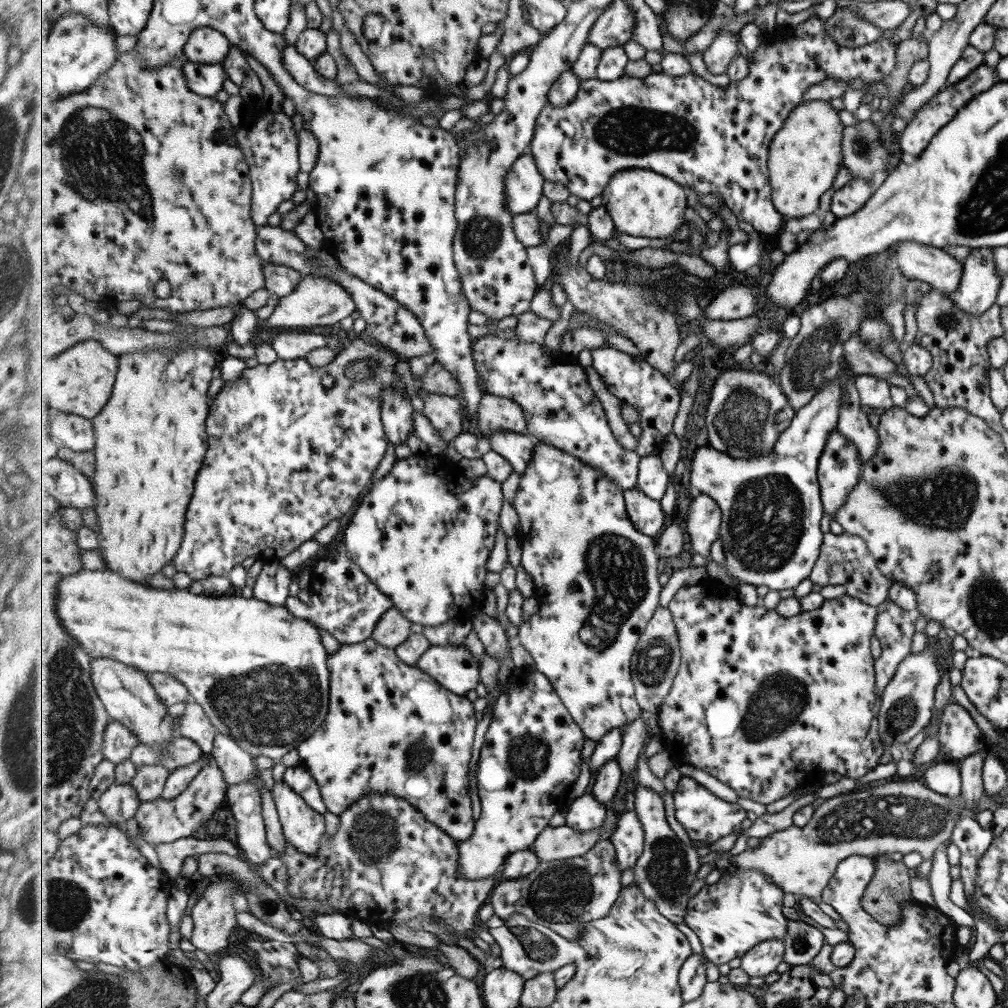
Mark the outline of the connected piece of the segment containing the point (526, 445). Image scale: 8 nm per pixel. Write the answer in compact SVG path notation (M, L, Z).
M495 431L487 438L486 449L492 449L504 456L522 475L532 461L536 439L528 433L515 431Z

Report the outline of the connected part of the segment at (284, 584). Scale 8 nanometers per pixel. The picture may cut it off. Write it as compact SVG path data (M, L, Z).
M280 560L266 562L263 572L256 576L254 597L274 606L291 606L292 572Z

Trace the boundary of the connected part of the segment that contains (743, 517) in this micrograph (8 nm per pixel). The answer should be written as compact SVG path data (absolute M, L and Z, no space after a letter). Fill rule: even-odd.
M843 356L843 365L833 380L824 380L822 390L801 407L794 416L789 428L782 432L774 452L755 457L736 459L730 453L721 452L710 444L699 447L691 463L690 483L698 488L702 494L707 494L717 501L722 512L721 536L725 547L727 571L733 578L742 580L743 584L752 586L766 586L769 590L782 592L799 587L799 582L809 578L810 572L817 562L817 552L821 543L819 520L823 516L819 489L817 488L818 460L827 444L831 432L838 422L839 410L845 403L844 384L851 377L855 378L853 365L846 363Z

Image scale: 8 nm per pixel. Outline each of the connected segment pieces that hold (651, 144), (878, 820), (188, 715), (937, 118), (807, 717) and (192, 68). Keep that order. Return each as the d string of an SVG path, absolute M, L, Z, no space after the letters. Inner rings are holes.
M810 15L802 23L799 23L793 30L782 31L780 29L779 34L776 34L773 30L769 35L769 41L773 41L773 44L759 45L755 52L750 54L751 63L749 63L749 74L747 79L741 82L731 82L727 88L721 88L721 86L713 86L711 82L707 82L705 78L696 76L695 74L687 74L687 76L669 76L664 73L651 74L647 78L633 78L633 77L622 77L618 80L603 81L598 79L590 79L583 81L581 84L581 90L577 93L575 100L571 102L571 105L566 108L553 107L550 103L543 109L542 116L539 116L538 125L536 127L535 138L530 146L530 151L534 154L537 166L543 174L543 178L550 182L559 182L565 184L567 189L571 191L573 195L583 200L593 200L597 196L602 196L609 186L611 180L618 172L624 171L625 169L644 168L651 169L653 172L662 173L664 176L670 177L671 180L679 182L681 187L687 191L693 189L696 191L699 197L711 195L720 195L722 200L728 208L737 216L741 221L748 222L755 231L763 233L765 235L775 234L779 235L781 230L784 228L786 221L782 212L778 211L775 206L774 197L772 193L771 178L769 178L770 168L770 146L775 135L778 134L779 130L783 129L786 124L787 118L799 107L801 103L801 97L803 91L811 87L811 85L817 82L823 81L827 78L838 79L841 81L861 81L863 83L875 84L881 82L881 80L887 77L895 67L895 45L891 44L885 38L879 37L878 40L865 44L865 46L858 46L857 48L845 48L845 46L837 45L837 42L826 33L824 29L824 19L819 19L815 15Z
M920 778L890 781L862 792L850 792L826 798L801 828L790 826L761 839L759 845L747 847L731 858L735 867L759 869L771 877L784 892L817 901L822 888L833 878L837 866L846 856L874 858L879 853L918 852L922 860L932 858L937 847L950 840L956 816L969 816L960 794L955 800L927 788Z
M188 700L179 735L198 742L203 752L211 753L218 733L219 730L212 723L207 711L197 701Z
M981 63L981 66L975 68L968 76L953 85L944 86L940 91L932 96L923 107L916 112L914 118L910 118L906 123L901 136L897 138L900 151L902 153L919 156L921 151L927 146L929 139L941 129L947 122L950 122L959 109L961 109L970 99L981 92L985 92L996 84L993 78L993 69Z
M711 577L699 585L681 588L668 608L673 612L678 627L683 662L678 676L674 678L674 686L663 702L657 717L663 744L677 763L700 768L731 787L738 796L749 798L765 806L789 796L800 785L810 782L817 774L837 772L841 776L858 779L878 765L883 750L877 722L880 704L879 697L875 694L874 660L869 653L869 638L874 634L879 608L864 604L858 598L843 595L837 599L825 599L816 610L801 611L798 615L785 617L775 609L766 608L763 604L755 607L743 605L743 602L739 601L736 588L724 585Z
M188 62L183 73L190 82L191 90L199 96L215 97L221 90L231 89L222 63L205 64Z

